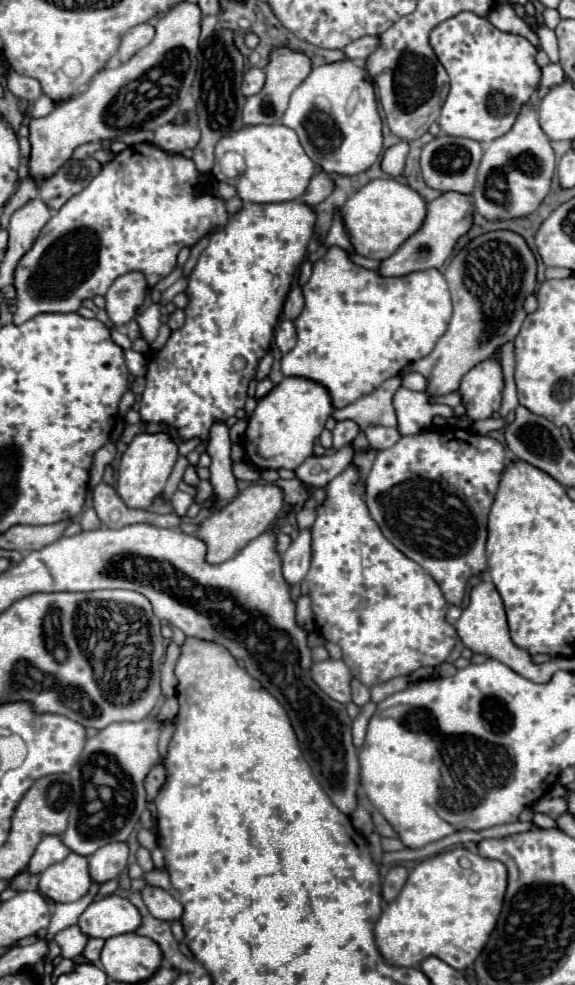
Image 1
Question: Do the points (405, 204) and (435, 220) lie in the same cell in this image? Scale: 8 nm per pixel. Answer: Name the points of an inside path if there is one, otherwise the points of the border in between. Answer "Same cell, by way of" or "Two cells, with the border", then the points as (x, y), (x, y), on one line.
Two cells, with the border (399, 246), (411, 234), (414, 234), (415, 230), (419, 229), (419, 226), (422, 226), (423, 216), (427, 211), (427, 204)

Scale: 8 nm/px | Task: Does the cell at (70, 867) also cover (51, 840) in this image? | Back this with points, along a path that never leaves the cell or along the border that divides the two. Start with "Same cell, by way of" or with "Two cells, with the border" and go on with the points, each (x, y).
Two cells, with the border (40, 874), (50, 865), (63, 861), (73, 852)

